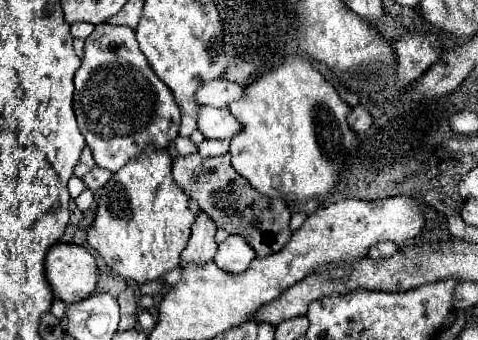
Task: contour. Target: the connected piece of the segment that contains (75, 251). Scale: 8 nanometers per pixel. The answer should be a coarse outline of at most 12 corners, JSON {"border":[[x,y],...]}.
{"border":[[57,243],[45,277],[69,305],[95,291],[97,265],[85,247]]}

